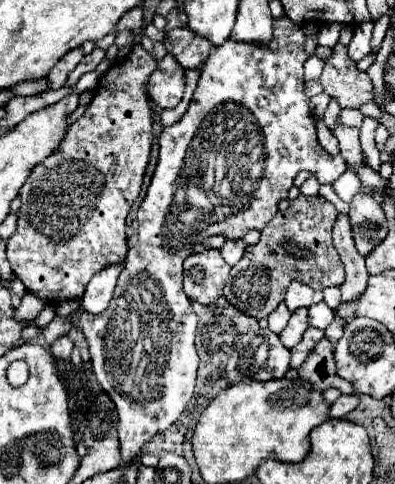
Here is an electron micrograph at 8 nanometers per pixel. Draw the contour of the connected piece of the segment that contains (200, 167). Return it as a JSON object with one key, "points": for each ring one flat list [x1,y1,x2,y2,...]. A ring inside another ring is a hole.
{"points":[[288,17,274,23,274,37,268,49,226,41,210,53,200,69,198,87,192,97,196,103,190,103,188,113,184,113,176,125,164,127,160,135,158,165,136,213,138,243,128,249,108,309,100,317,88,315,82,307,70,315,70,323,88,339,92,369,100,387,104,387,116,403,124,461,136,459,146,441,170,427,182,415,194,393,198,369,194,337,198,315,192,311,192,303,182,291,182,263,192,253,194,245,210,235,242,239,250,229,262,229,278,213,278,201,288,197,294,177,302,169,314,171,322,183,334,183,346,171,344,159,328,155,316,139,316,121,304,95,302,67,306,59,304,33,300,25,294,25],[176,195,202,195,202,211,188,207,186,201,180,201],[148,277,152,277,152,293,148,293]]}

